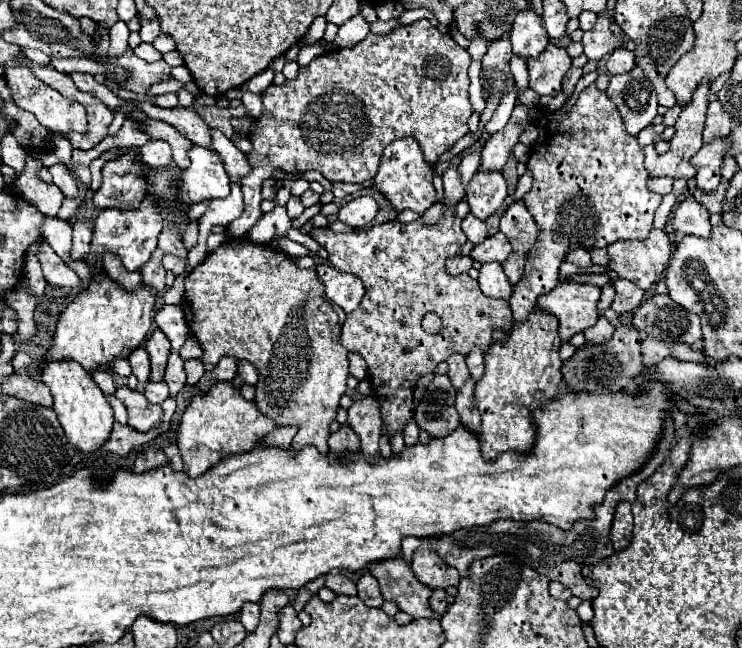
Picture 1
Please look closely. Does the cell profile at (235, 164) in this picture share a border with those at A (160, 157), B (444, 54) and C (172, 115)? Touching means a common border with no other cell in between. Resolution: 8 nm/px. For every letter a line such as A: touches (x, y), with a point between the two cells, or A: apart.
A: apart
B: touches (251, 169)
C: touches (211, 139)

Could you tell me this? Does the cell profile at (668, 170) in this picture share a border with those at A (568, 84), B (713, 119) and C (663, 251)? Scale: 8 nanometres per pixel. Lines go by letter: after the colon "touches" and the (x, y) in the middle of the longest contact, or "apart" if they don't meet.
A: apart
B: touches (704, 121)
C: apart

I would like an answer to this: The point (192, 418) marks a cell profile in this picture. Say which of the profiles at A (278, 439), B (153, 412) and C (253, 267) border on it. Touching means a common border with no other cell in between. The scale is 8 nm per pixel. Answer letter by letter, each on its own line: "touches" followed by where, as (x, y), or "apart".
A: touches (267, 435)
B: apart
C: touches (264, 414)

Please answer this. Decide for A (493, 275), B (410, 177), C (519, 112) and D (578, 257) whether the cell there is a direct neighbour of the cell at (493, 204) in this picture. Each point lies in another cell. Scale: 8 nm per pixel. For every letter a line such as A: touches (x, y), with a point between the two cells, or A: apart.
A: apart
B: apart
C: touches (487, 171)
D: apart

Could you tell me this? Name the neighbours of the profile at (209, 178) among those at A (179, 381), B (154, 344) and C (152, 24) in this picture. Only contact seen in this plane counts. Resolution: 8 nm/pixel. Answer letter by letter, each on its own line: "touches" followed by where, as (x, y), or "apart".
A: apart
B: apart
C: apart

